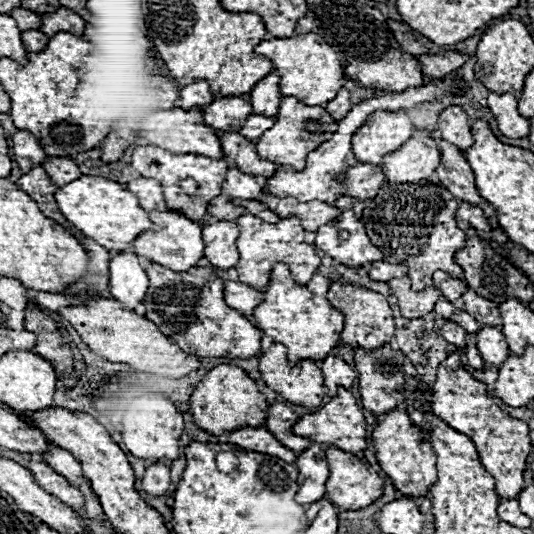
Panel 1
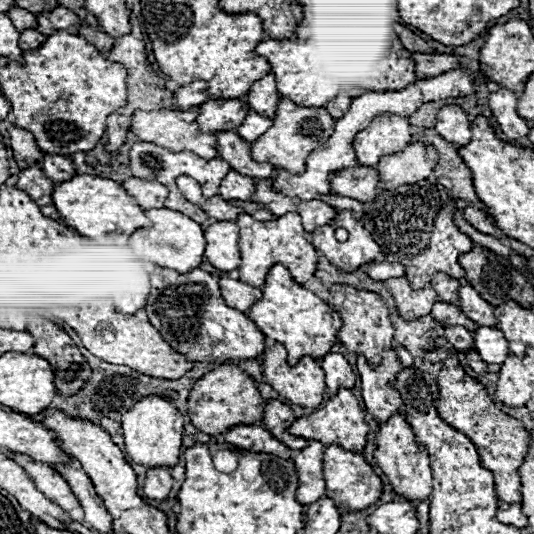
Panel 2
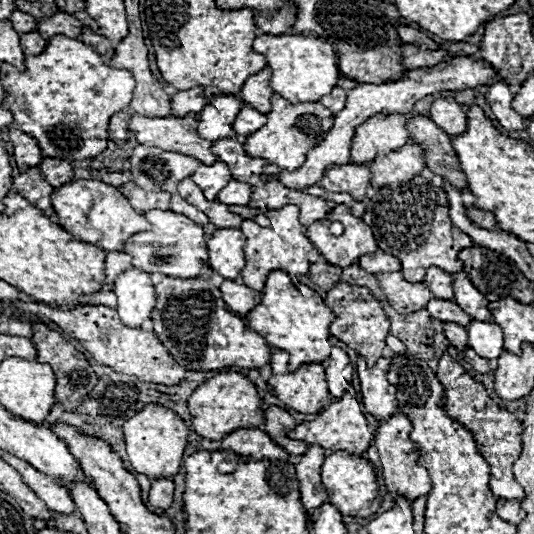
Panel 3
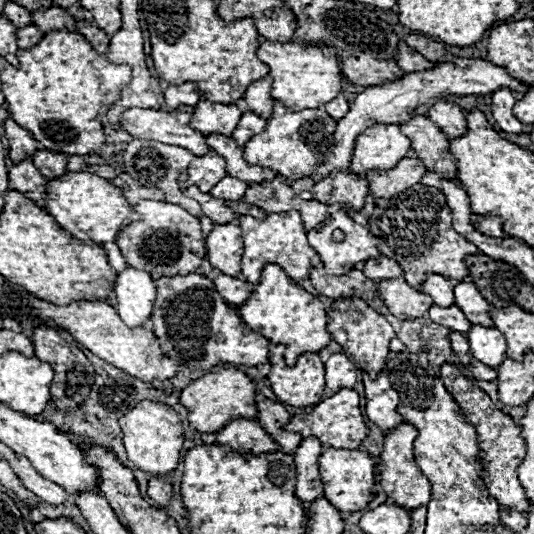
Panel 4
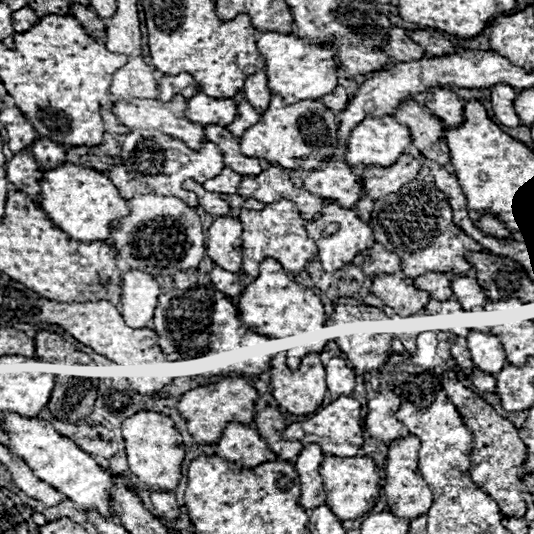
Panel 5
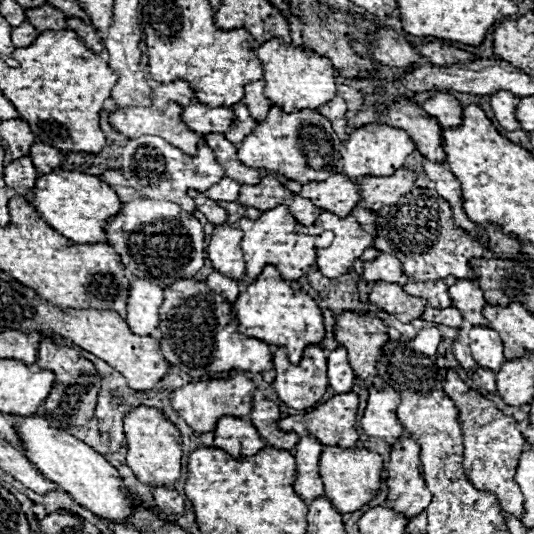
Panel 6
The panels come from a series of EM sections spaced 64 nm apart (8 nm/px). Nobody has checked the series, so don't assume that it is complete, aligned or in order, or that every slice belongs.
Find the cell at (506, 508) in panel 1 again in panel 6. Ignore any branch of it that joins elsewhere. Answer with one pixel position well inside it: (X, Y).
(518, 531)

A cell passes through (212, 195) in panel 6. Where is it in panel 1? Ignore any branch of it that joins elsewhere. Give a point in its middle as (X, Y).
(236, 184)

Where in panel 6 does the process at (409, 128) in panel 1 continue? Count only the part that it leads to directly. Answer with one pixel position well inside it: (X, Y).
(378, 151)

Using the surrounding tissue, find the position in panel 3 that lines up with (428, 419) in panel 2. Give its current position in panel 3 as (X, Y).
(425, 413)

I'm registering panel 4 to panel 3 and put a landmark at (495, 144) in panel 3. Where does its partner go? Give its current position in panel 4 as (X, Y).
(498, 150)

